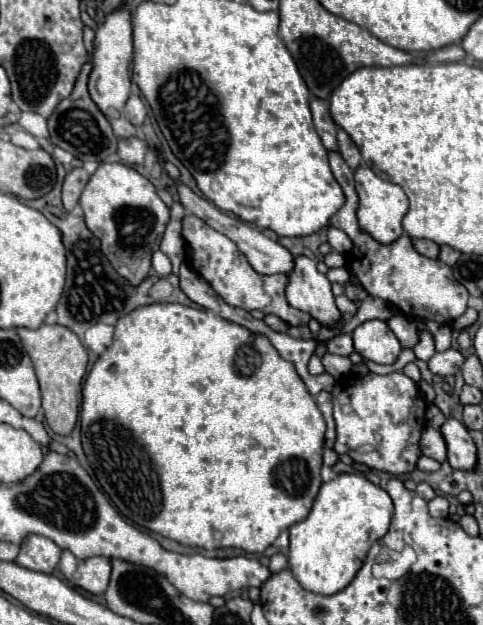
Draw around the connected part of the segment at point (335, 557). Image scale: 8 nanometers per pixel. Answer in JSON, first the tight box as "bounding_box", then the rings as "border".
{"bounding_box":[288,473,394,595],"border":[[[344,473],[328,483],[322,483],[314,499],[314,507],[310,515],[304,521],[290,527],[290,557],[288,557],[290,565],[288,568],[306,591],[312,591],[318,595],[334,595],[342,591],[362,567],[372,543],[382,539],[384,533],[388,531],[392,511],[394,511],[394,505],[390,501],[390,495],[378,485],[370,483],[363,473]]]}

